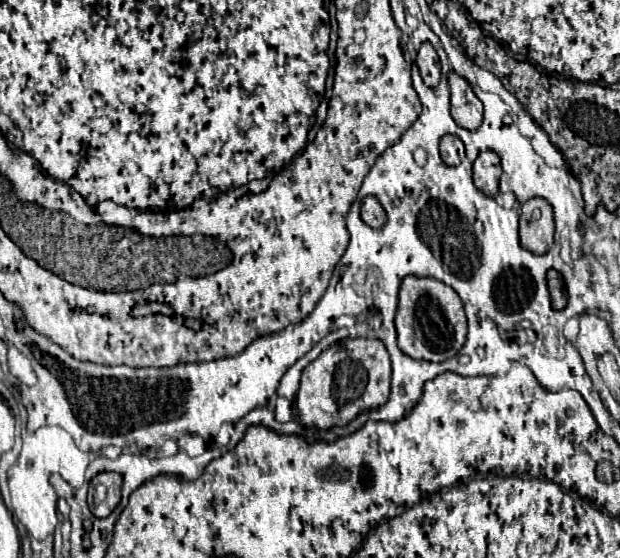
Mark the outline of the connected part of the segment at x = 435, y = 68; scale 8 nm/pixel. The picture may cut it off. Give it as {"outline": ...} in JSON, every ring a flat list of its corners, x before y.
{"outline":[[430,42,422,44,422,48,418,52,418,58,416,58,416,64,418,64,418,70,420,70,420,76,422,76,424,84,430,86,430,88,438,86,438,82,440,82,440,64,438,64,438,54,436,54,436,50]]}

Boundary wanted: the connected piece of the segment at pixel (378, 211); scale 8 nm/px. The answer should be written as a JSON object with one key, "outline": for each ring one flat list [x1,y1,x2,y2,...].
{"outline":[[366,196,362,200,362,220,370,226,370,228,382,228,386,222,386,212,382,208,382,204,374,198,374,196]]}

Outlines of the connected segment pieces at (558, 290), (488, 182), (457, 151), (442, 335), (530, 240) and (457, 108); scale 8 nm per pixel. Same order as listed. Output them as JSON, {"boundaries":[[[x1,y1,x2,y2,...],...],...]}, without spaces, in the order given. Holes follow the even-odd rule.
{"boundaries":[[[548,270,548,290,552,298,552,308,562,310,566,306,566,286,564,286,564,278,560,272]],[[484,150,474,160,474,186,484,192,486,196,496,198,498,196,498,180,500,180,502,168,500,158,492,150]],[[444,136,440,142,440,156,448,166,458,166,464,156,464,144,456,136]],[[406,276,400,288,400,302,396,312,396,330,398,330,398,346,404,354,414,360,428,362,444,362,460,352,466,340,466,316,460,310,460,296,446,284,432,278,416,278],[416,320,420,322,420,338,416,336]],[[532,198,520,210,520,246,546,254,554,242,554,212,544,198]],[[454,70,448,74,450,84,450,112,458,126,466,130,476,130,482,124,482,102,474,96,470,84,458,76]]]}

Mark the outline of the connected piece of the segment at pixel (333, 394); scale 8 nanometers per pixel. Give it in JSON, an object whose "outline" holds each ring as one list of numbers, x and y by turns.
{"outline":[[348,338,330,346,302,372,300,390,296,394,298,420,302,426,316,430,346,426,358,414,386,404,390,398,390,378,390,356,380,340]]}

